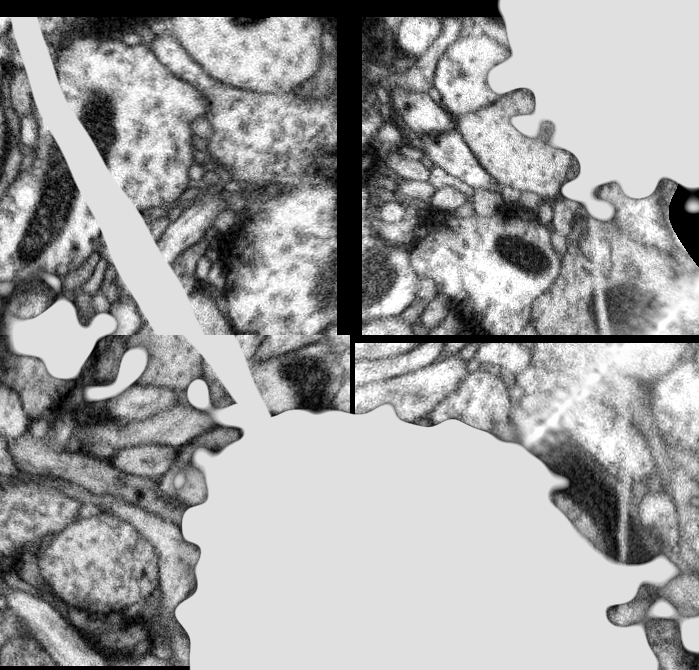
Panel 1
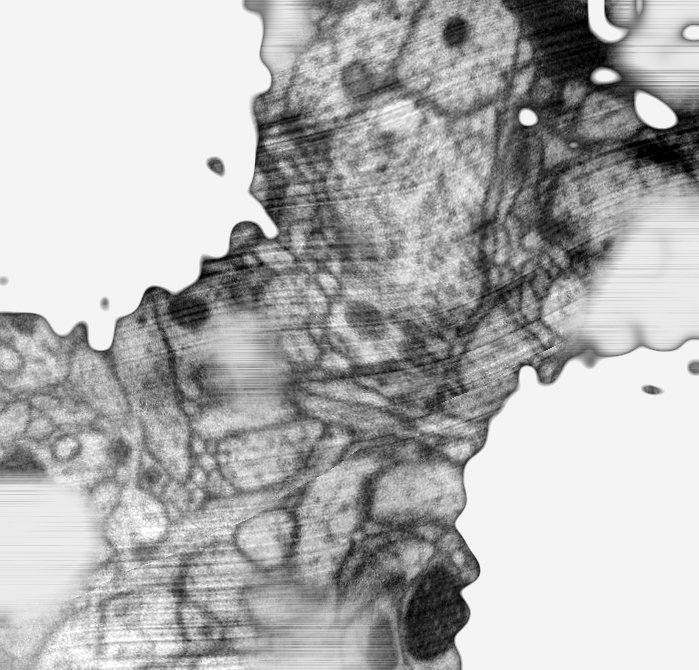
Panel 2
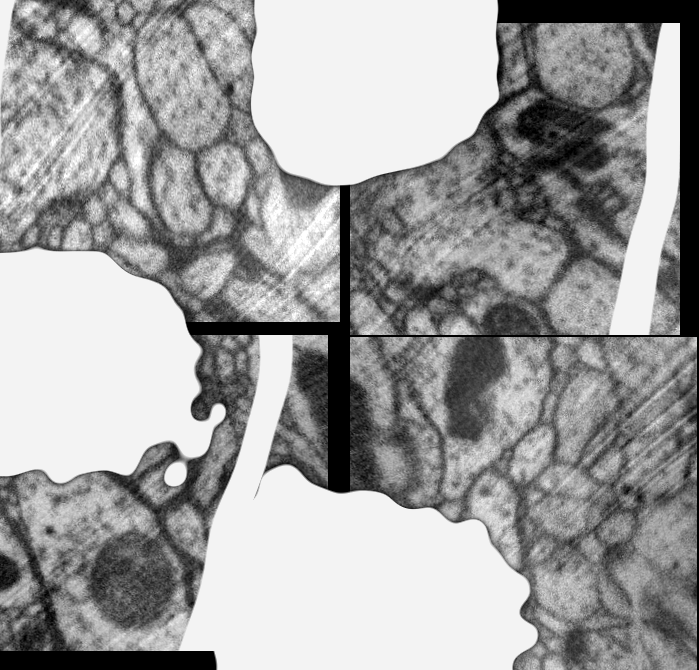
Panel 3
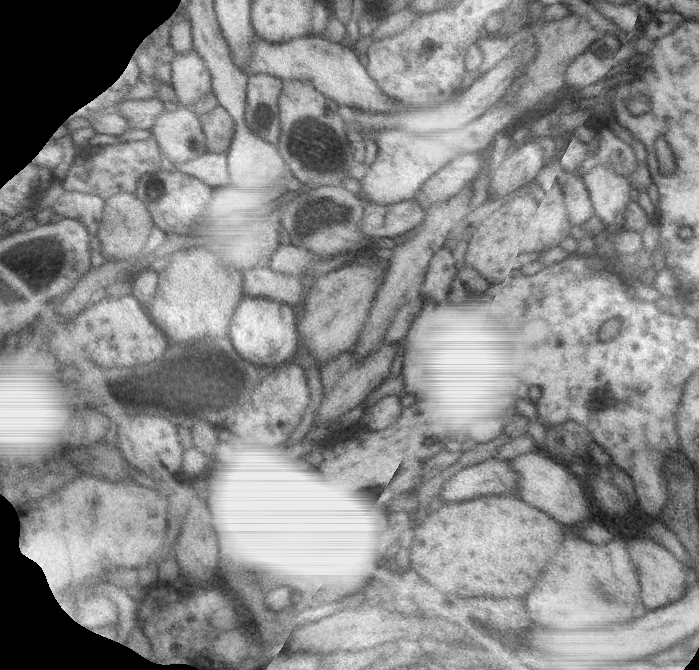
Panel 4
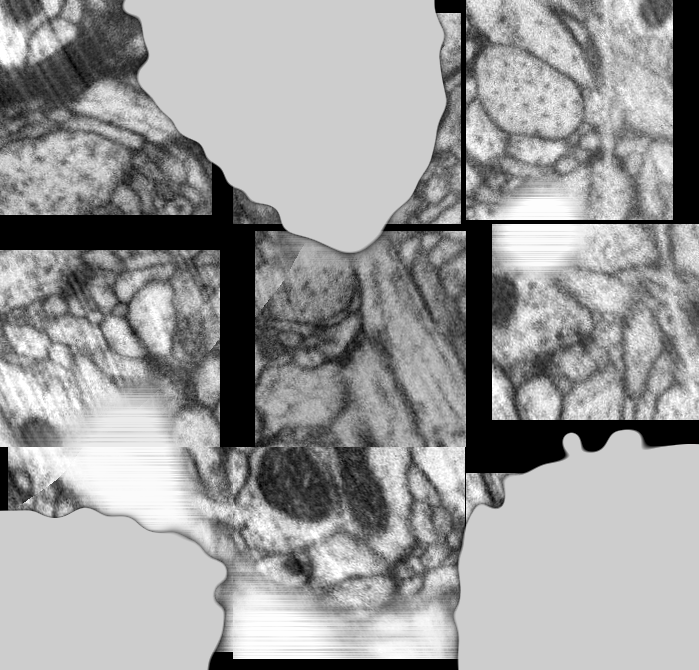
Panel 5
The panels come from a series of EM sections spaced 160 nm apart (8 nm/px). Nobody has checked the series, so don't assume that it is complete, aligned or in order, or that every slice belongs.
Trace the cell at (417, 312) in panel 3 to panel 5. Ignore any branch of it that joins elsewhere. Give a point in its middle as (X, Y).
(119, 330)

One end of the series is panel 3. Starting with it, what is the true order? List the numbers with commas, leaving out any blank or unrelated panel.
3, 5, 2, 4, 1

